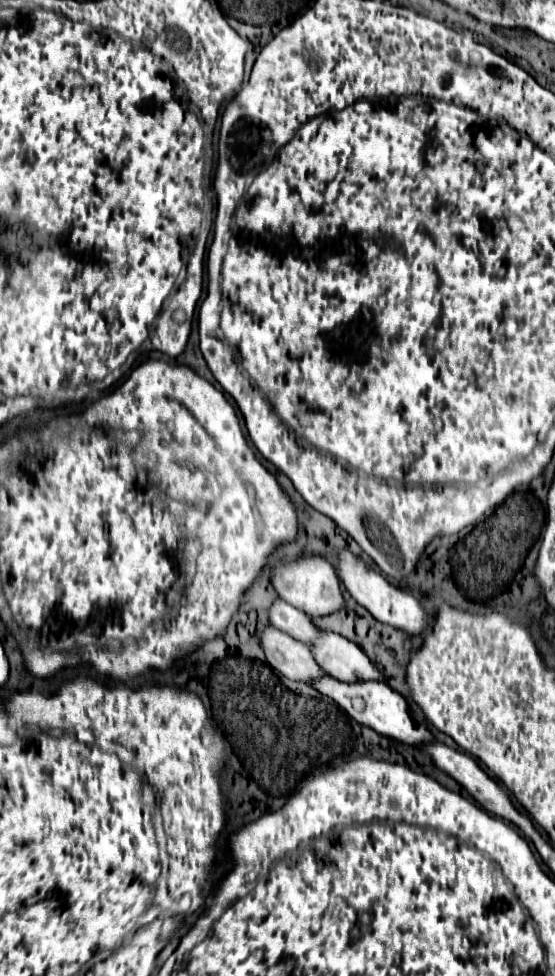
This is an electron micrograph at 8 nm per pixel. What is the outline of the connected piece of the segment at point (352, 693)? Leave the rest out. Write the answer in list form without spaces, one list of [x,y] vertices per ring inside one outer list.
[[[324,675],[324,677],[318,677],[316,681],[310,681],[308,685],[318,689],[322,695],[334,699],[354,721],[360,721],[362,725],[368,725],[370,729],[374,729],[380,735],[402,741],[406,745],[416,745],[416,741],[432,741],[432,735],[426,729],[426,725],[416,725],[412,721],[406,699],[400,693],[392,691],[382,681],[352,681],[352,683],[346,683],[346,681],[334,679],[332,675]]]

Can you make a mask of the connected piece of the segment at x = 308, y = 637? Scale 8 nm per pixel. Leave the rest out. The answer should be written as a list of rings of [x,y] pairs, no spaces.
[[[276,597],[268,607],[268,619],[274,627],[286,631],[290,637],[302,643],[308,643],[312,641],[312,637],[316,637],[316,627],[310,623],[310,619],[280,597]]]

